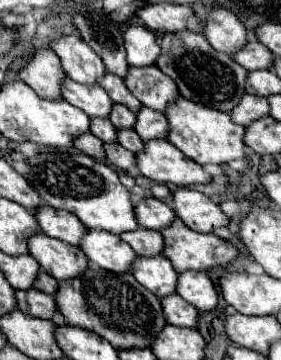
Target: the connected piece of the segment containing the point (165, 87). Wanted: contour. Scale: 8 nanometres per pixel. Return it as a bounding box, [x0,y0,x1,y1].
[125,65,181,113]

